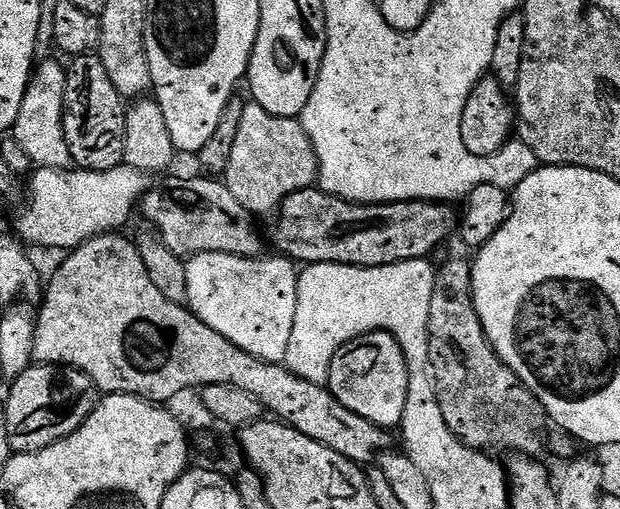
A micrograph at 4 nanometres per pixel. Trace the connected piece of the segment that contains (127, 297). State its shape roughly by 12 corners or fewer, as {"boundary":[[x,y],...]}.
{"boundary":[[120,235],[71,249],[35,363],[168,402],[234,386],[361,466],[385,429],[197,320]]}

